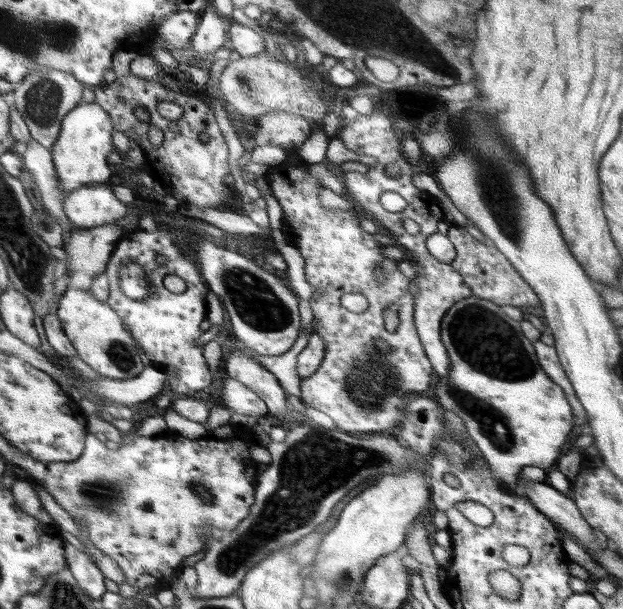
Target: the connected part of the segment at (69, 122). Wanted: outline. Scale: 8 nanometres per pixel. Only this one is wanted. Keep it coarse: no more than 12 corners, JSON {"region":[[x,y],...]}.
{"region":[[98,104],[61,123],[52,159],[65,195],[111,183],[115,131]]}

